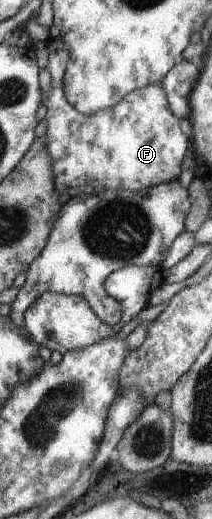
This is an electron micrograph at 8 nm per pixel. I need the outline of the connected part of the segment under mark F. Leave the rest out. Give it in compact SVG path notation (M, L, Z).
M59 36L47 40L49 57L45 68L52 76L52 92L46 118L48 130L45 133L49 156L52 157L56 173L56 187L60 189L65 202L69 195L97 195L105 190L147 190L148 188L178 180L182 162L191 150L191 140L181 131L179 119L170 111L168 98L161 83L153 83L124 96L112 109L99 111L91 116L79 112L67 99L64 91L65 71L70 61L70 48Z

